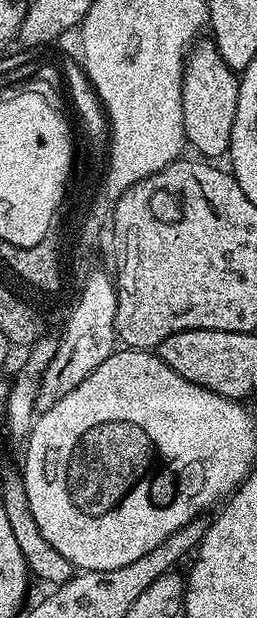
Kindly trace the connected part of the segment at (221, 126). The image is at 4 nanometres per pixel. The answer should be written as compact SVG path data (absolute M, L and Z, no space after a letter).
M204 38L192 45L184 62L184 77L182 78L182 118L184 119L184 135L187 143L197 148L199 155L204 158L216 158L212 156L227 157L228 147L230 146L230 134L234 130L234 114L238 110L238 90L240 89L240 76L232 71L226 62L222 62L222 54L218 54L215 43L211 39Z

